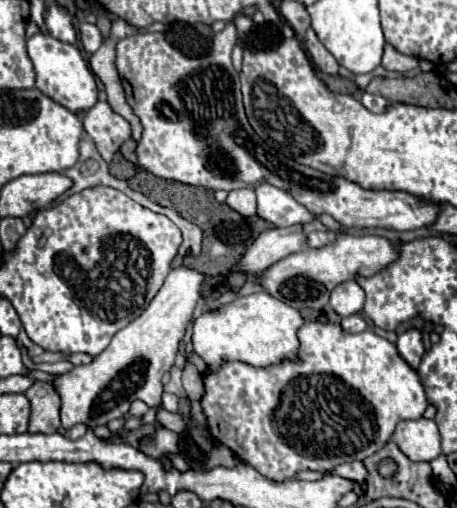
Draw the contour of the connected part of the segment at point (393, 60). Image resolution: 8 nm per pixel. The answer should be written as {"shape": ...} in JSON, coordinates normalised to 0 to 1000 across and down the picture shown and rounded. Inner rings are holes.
{"shape":[[[842,89],[842,104],[838,104],[838,124],[834,124],[842,136],[851,140],[873,140],[873,144],[886,144],[895,136],[908,136],[917,132],[917,116],[908,112],[895,112],[895,108],[882,108],[873,104],[869,96],[860,96],[856,89]]]}

